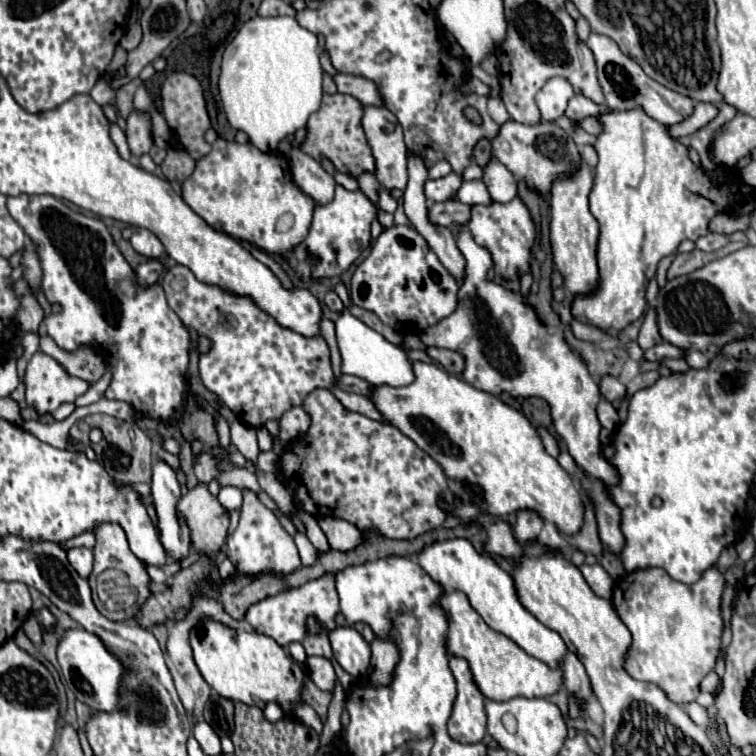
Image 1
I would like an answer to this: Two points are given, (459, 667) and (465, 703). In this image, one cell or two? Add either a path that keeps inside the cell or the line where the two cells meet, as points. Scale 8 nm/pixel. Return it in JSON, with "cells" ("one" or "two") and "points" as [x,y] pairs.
{"cells":"one","points":[[462,685]]}

